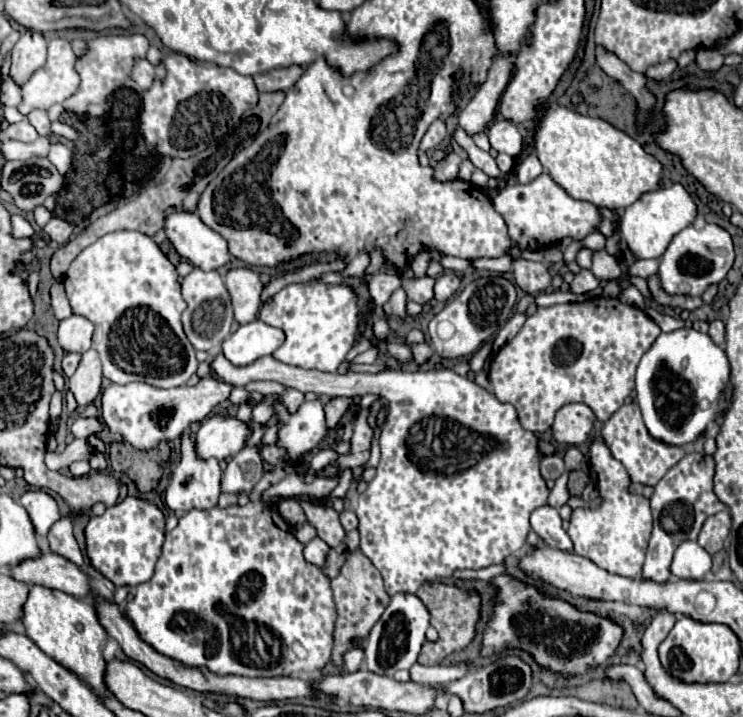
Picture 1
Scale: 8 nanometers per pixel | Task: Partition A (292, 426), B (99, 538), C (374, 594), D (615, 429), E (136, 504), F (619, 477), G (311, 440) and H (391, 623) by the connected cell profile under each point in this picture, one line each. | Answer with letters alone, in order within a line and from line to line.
A G
B E
C
D
F
H

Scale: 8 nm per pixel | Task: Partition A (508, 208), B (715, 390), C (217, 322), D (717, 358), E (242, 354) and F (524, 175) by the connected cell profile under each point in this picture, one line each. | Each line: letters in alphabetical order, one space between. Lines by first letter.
A
B D
C
E
F

